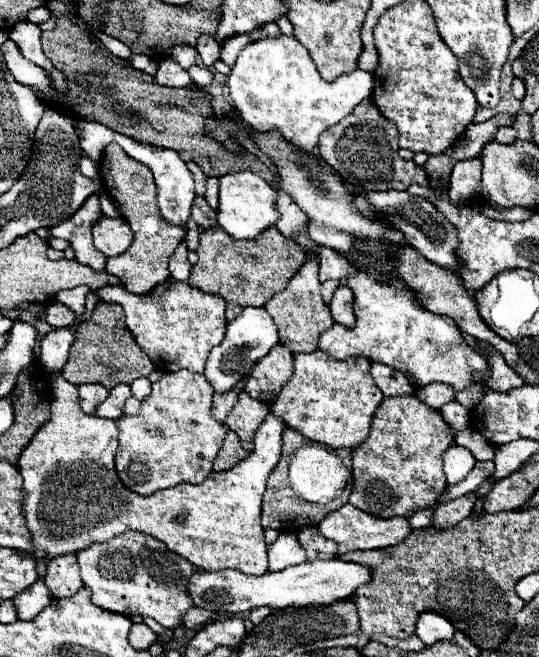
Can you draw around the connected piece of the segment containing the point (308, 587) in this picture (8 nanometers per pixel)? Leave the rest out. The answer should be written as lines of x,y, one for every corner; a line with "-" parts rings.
318,560
304,562
298,566
290,566
280,572
266,572
262,576
246,576
238,570
220,570
206,572
198,570
188,584
188,592
196,606
214,610
220,614
240,614
252,608
268,606
268,608
288,608
288,606
326,606
346,598
352,598
354,592
372,580
372,572
362,564
334,560

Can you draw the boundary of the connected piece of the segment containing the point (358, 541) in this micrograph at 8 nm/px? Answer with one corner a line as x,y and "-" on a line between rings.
344,504
340,510
330,512
320,524
318,530
324,538
330,538
338,544
338,554
350,552
350,550
368,550
368,548
386,548
386,546
394,546
398,542
402,542
408,534
410,534
410,524
406,518
376,518
370,516
358,508
354,508
352,504

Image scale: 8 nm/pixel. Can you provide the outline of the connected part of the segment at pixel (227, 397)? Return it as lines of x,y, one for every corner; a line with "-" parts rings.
236,384
234,390
228,392
228,394
214,394
214,402
212,402
212,416
214,416
214,420
218,420
222,424
226,422
226,416
230,414
230,408
234,408
236,398
242,392
242,388
244,388
244,384

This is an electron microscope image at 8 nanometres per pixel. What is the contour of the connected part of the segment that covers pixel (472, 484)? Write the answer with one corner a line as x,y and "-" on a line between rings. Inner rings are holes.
476,462
474,468
470,470
468,476
458,482
456,486
448,486
440,498
440,502
448,502
452,498
458,498
462,494
474,492
474,488
478,488
482,484
482,480
486,480
488,476
494,474
494,462

